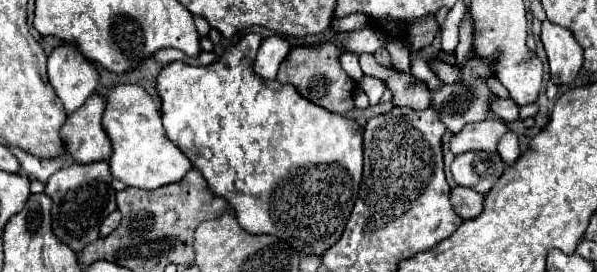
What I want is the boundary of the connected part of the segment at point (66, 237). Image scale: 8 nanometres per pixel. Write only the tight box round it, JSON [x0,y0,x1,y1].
[45,160,115,252]

